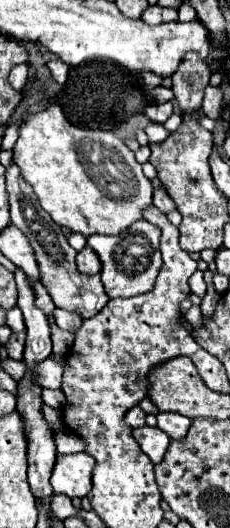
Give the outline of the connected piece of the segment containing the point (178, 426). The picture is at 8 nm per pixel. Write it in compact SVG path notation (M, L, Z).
M161 412L161 414L157 414L157 426L163 432L167 432L171 438L183 438L191 426L191 420L183 414Z

